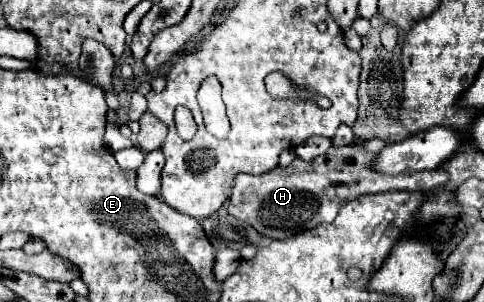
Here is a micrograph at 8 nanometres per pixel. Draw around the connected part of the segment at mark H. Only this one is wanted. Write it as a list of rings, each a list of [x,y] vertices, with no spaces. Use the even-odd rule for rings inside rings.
[[[353,142],[343,148],[331,146],[325,156],[317,156],[311,162],[305,162],[303,158],[295,156],[295,160],[289,166],[275,166],[273,170],[261,176],[237,174],[229,198],[229,214],[249,222],[267,238],[279,238],[279,234],[285,232],[291,238],[303,230],[317,228],[323,222],[333,222],[339,208],[361,194],[389,190],[433,192],[435,188],[445,186],[449,180],[449,174],[443,168],[387,176],[375,170],[375,162],[377,154],[369,152],[361,142]]]

